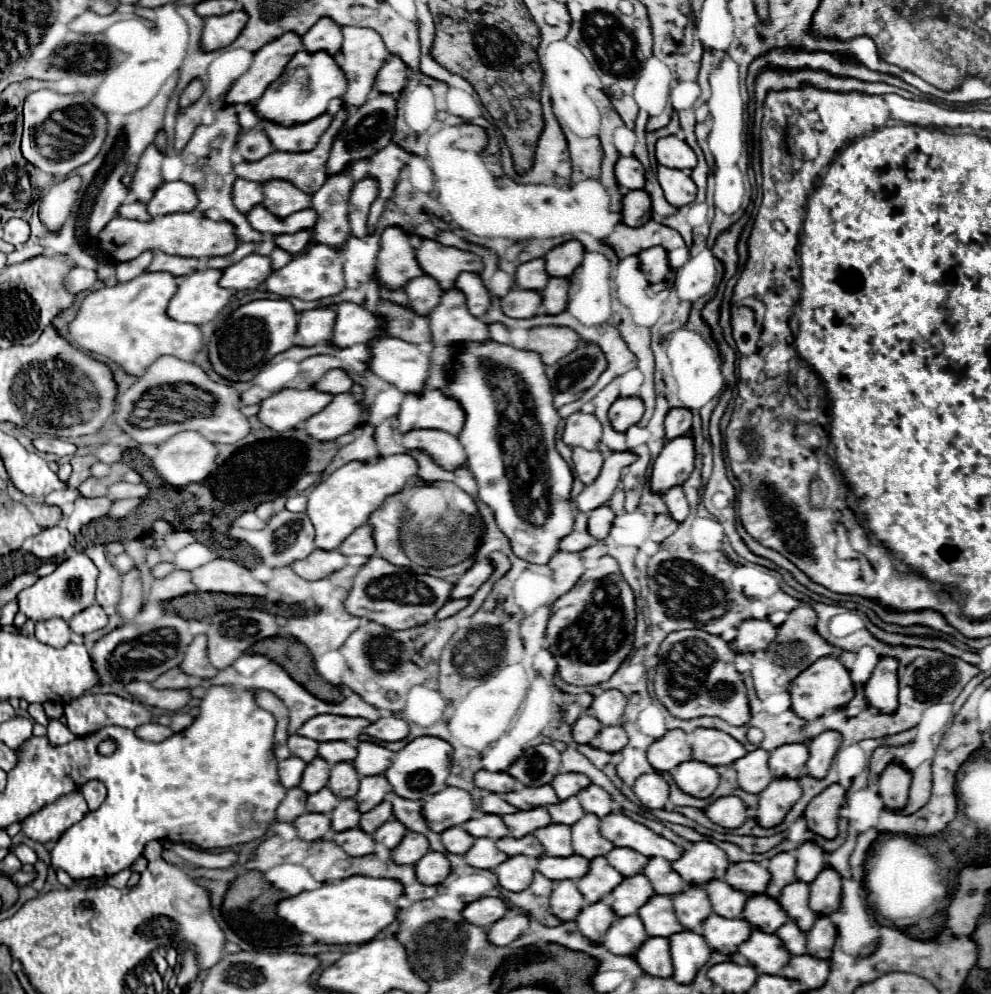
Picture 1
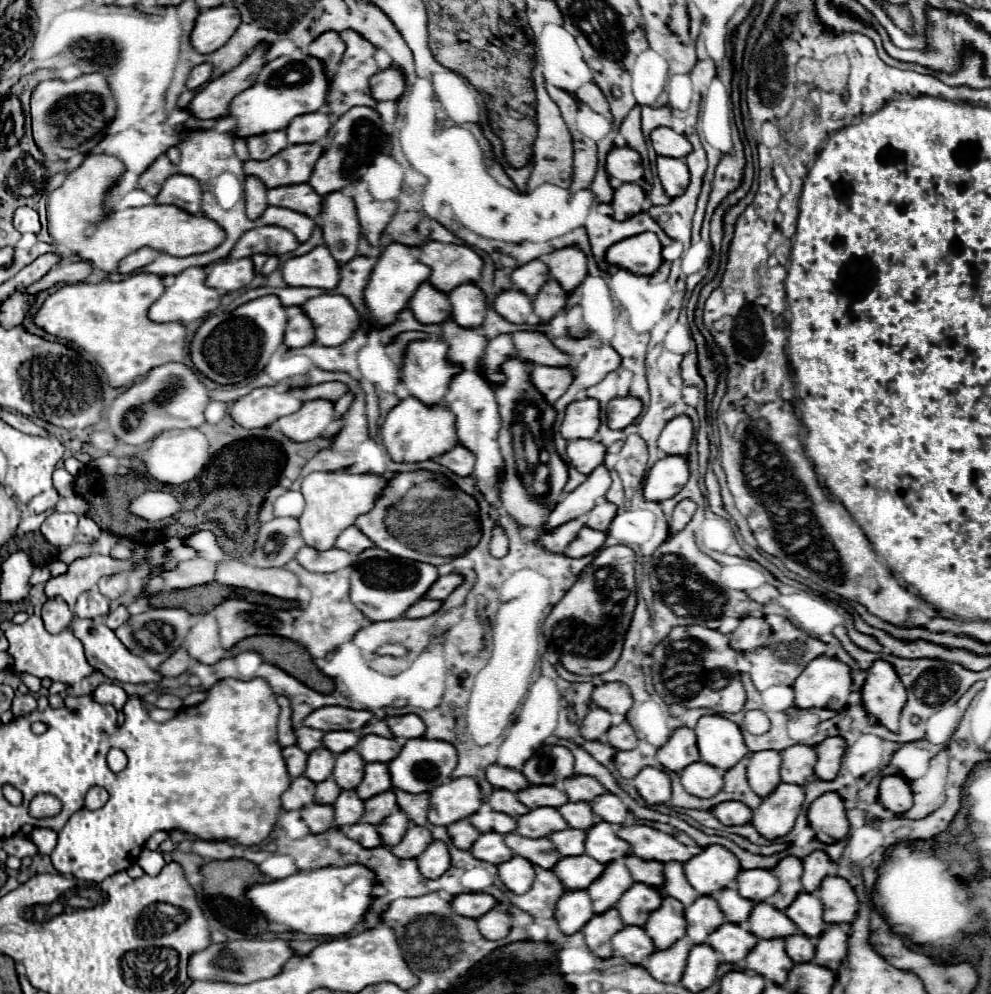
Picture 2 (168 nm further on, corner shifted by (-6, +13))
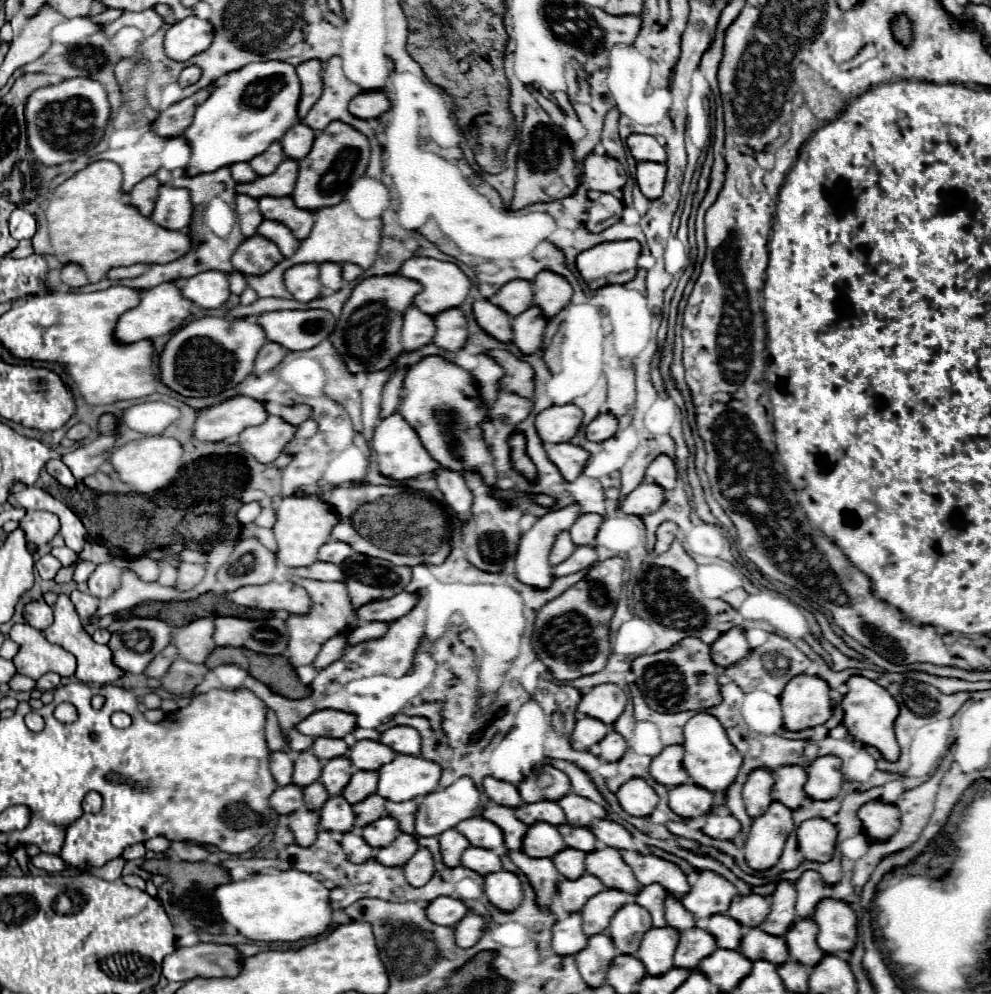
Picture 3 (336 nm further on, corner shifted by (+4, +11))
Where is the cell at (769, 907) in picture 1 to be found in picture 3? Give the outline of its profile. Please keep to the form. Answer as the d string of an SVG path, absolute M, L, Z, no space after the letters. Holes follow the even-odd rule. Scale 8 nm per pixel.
M760 926L746 928L744 938L740 942L740 952L752 960L768 958L774 964L782 964L790 958L786 940L782 936L776 936L776 934L768 934Z

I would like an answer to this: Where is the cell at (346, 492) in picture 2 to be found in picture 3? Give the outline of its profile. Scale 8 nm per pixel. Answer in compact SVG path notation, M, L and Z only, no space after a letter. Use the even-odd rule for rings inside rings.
M286 496L278 504L278 520L274 526L278 542L278 560L284 566L310 566L318 558L318 548L328 542L332 528L340 522L340 516L322 496Z

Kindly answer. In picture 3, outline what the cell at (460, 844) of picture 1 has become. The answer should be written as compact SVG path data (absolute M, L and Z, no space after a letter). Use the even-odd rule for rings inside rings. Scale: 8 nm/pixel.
M446 830L440 834L440 850L446 866L458 866L462 852L470 846L470 842L458 830Z

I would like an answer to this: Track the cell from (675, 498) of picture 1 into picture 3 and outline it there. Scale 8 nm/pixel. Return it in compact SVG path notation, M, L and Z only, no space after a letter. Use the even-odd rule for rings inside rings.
M662 522L660 526L658 526L658 532L656 532L656 554L662 554L662 552L666 552L668 548L670 548L670 544L672 544L672 540L676 538L676 530L678 530L678 526L674 524L674 522Z

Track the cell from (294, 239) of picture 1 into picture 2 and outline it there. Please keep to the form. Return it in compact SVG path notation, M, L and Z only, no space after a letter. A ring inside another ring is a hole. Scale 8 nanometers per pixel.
M258 226L246 232L238 244L232 248L230 258L250 258L254 254L266 254L266 256L282 256L286 252L292 252L298 248L298 240L294 240L292 232L286 232L286 228L278 226Z

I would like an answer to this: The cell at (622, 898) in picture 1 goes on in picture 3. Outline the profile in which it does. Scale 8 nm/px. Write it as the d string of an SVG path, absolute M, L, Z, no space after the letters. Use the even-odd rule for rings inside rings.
M626 904L612 916L606 934L612 938L612 942L622 954L636 954L644 930L650 928L652 928L650 912L640 904Z

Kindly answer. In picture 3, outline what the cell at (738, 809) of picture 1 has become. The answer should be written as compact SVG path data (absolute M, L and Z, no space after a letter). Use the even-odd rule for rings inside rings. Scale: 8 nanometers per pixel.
M708 814L704 818L704 826L702 830L712 836L712 838L724 838L724 840L734 840L736 834L740 832L740 822L732 816L716 816L716 814Z

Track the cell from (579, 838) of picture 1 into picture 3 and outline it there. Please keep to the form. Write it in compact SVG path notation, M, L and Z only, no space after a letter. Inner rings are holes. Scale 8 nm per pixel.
M602 846L602 848L596 848L592 852L586 852L586 870L590 874L594 874L596 878L600 878L600 882L604 882L604 886L608 886L608 888L616 886L618 890L632 892L632 894L636 894L640 888L640 884L636 882L636 876L632 874L632 868L622 860L620 852L612 846Z

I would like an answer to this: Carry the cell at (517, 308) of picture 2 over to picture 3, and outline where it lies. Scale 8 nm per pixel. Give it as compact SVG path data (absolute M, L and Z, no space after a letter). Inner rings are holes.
M476 300L474 302L474 316L476 322L494 338L502 342L512 340L512 316L506 314L500 306L492 304L490 300Z

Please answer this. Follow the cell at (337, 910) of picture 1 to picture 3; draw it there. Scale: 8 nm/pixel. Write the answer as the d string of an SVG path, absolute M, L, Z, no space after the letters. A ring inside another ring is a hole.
M286 870L260 872L252 880L230 882L214 890L222 918L236 926L242 936L260 942L294 942L324 934L332 922L330 888L316 876Z

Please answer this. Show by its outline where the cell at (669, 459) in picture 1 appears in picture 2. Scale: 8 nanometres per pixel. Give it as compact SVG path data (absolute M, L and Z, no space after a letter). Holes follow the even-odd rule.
M664 456L658 460L644 482L644 500L664 502L676 496L688 482L690 470L688 462L682 456Z

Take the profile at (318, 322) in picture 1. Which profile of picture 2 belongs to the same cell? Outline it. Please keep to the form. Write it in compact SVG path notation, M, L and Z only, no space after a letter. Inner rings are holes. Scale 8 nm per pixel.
M290 306L286 310L288 326L284 334L284 346L286 348L302 348L314 342L314 328L310 320L304 316L304 312L298 306Z

